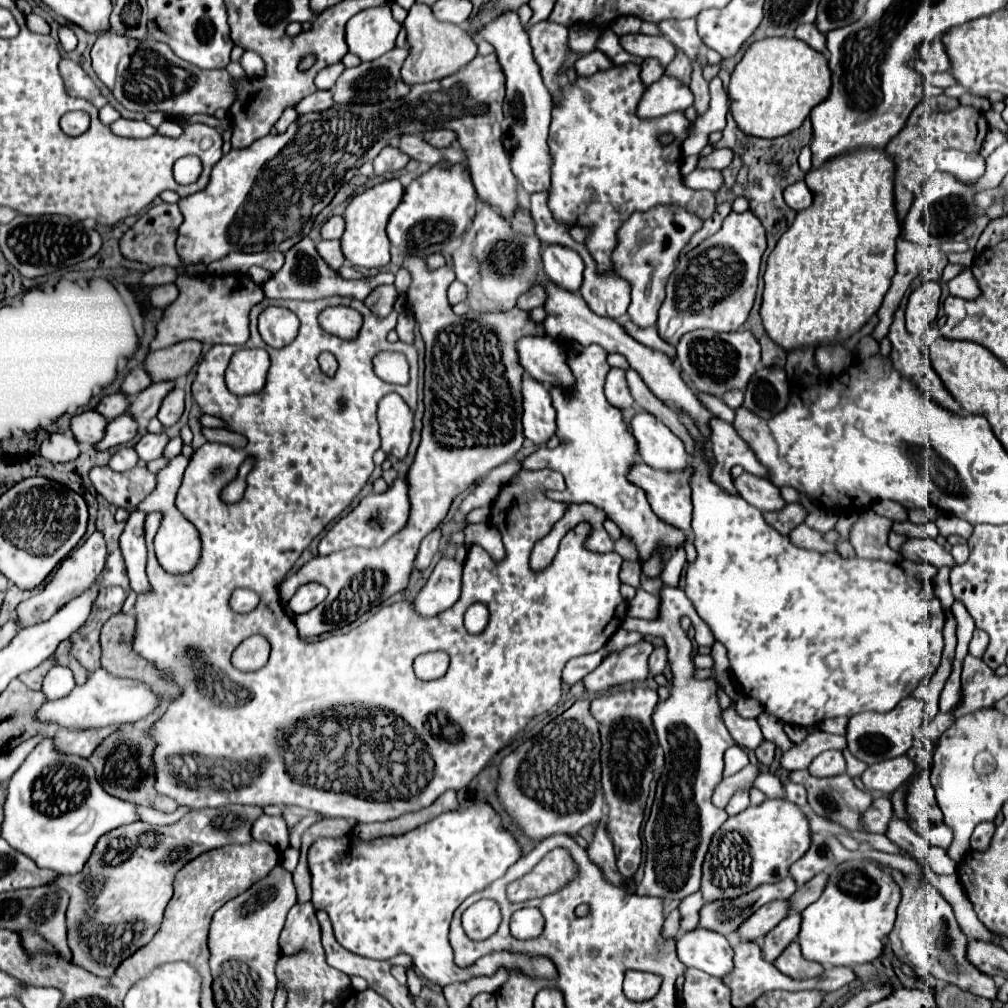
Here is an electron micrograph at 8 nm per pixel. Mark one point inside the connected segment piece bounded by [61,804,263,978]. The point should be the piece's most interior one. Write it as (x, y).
(117, 902)

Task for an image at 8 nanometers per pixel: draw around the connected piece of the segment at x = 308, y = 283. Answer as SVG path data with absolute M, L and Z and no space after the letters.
M303 238L291 250L287 250L283 268L263 284L263 294L265 294L265 298L295 298L295 300L315 300L315 298L341 294L341 296L351 296L351 298L355 296L364 301L373 288L377 288L379 285L390 285L394 281L395 276L390 272L380 273L373 278L363 278L363 280L341 280L335 274L335 270L331 270L323 262L323 258L319 258L313 240Z

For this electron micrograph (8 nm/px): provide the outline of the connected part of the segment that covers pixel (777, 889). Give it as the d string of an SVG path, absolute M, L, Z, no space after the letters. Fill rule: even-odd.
M785 878L785 882L775 882L775 884L763 884L757 890L739 896L735 900L717 900L717 902L707 902L701 908L701 922L699 926L707 930L715 930L721 934L731 934L735 932L743 920L747 920L757 908L763 904L774 900L789 899L793 894L787 894L787 890L795 890L795 880Z

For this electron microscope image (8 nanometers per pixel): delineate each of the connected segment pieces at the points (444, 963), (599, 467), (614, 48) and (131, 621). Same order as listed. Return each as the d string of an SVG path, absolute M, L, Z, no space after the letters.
M473 804L455 812L445 812L435 820L403 834L399 838L379 838L373 842L359 842L353 834L343 838L317 840L309 850L309 866L313 874L313 906L325 910L335 924L337 942L353 954L387 960L397 954L413 958L415 968L437 986L451 982L465 982L467 978L491 976L499 966L511 966L531 978L555 978L555 964L545 956L527 956L517 952L494 952L478 959L468 968L457 968L453 962L453 948L449 944L449 924L455 908L465 896L487 888L497 878L505 876L507 868L519 860L519 844L503 828L501 818L489 804Z
M569 342L565 350L567 366L575 376L575 384L571 388L549 386L553 406L557 410L557 438L559 446L549 450L541 446L529 458L523 460L523 468L539 470L551 468L559 470L565 476L567 490L557 498L561 502L573 504L593 504L605 512L609 520L613 520L621 532L635 544L639 560L645 562L651 554L659 552L669 558L671 550L681 548L687 540L685 532L669 526L667 522L655 518L643 490L627 480L627 470L637 462L637 446L629 426L623 422L623 412L611 406L603 394L605 376L609 372L607 352L599 346L579 346Z
M603 32L597 40L597 48L601 52L605 52L613 64L625 64L625 62L633 62L633 64L641 64L641 58L635 58L633 54L627 54L623 50L623 46L619 44L619 36L615 32Z
M115 614L105 622L101 630L101 668L117 678L133 678L139 680L151 690L165 692L165 680L161 674L147 664L141 656L137 656L131 648L135 632L135 618L127 614Z

